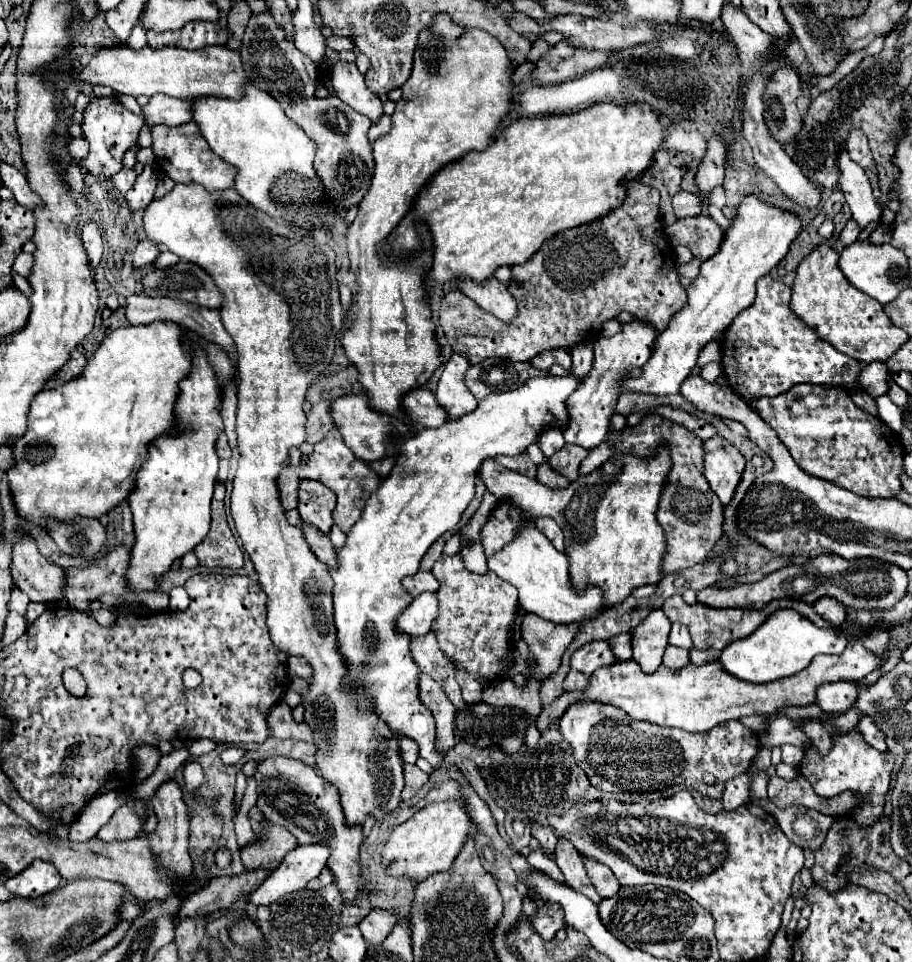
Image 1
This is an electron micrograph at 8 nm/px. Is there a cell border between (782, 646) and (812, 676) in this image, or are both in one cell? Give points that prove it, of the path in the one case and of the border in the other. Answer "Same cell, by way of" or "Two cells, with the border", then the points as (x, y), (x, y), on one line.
Two cells, with the border (763, 683), (770, 683), (777, 681), (777, 679), (791, 677), (791, 675), (800, 673), (811, 664), (811, 661), (817, 655), (840, 655), (843, 651)

